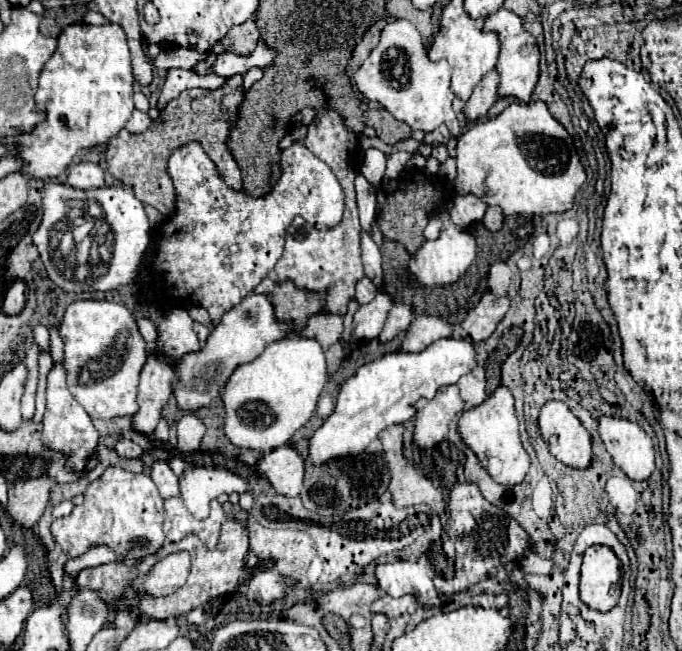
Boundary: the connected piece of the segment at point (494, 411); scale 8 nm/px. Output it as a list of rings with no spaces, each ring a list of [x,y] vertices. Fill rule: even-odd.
[[[499,386],[481,406],[475,406],[461,414],[459,418],[459,432],[465,440],[465,444],[477,454],[481,464],[485,464],[485,470],[489,476],[505,486],[517,486],[523,482],[531,460],[521,444],[519,434],[519,422],[513,408],[513,394],[509,388]]]

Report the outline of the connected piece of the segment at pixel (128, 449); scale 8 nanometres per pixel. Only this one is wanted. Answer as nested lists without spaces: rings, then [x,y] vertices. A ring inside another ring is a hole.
[[[121,440],[117,446],[115,446],[115,452],[123,458],[141,458],[143,456],[143,450],[139,444],[131,442],[131,440]]]

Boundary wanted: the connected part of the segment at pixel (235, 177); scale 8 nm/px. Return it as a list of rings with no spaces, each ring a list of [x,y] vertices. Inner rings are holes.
[[[229,78],[225,82],[223,88],[213,90],[213,92],[205,92],[199,88],[193,90],[185,90],[181,92],[181,96],[177,98],[177,106],[175,100],[171,100],[165,110],[159,114],[157,120],[153,120],[151,128],[143,134],[129,134],[125,128],[113,136],[109,140],[107,152],[105,152],[105,162],[107,162],[107,170],[121,180],[123,184],[131,184],[131,188],[135,190],[135,196],[157,208],[165,218],[175,214],[175,200],[177,200],[177,192],[173,186],[171,176],[167,174],[167,160],[173,154],[173,150],[191,144],[191,142],[199,142],[201,148],[207,152],[207,156],[215,162],[221,178],[225,180],[225,184],[233,190],[241,190],[241,174],[239,168],[231,156],[231,152],[225,146],[215,146],[207,142],[207,134],[211,128],[215,128],[215,138],[225,140],[229,126],[237,120],[237,110],[239,104],[245,98],[245,90],[243,90],[243,78]]]

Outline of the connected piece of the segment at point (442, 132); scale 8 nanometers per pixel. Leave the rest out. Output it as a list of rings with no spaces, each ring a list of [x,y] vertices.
[[[441,124],[441,128],[437,128],[437,132],[431,132],[425,136],[425,144],[447,144],[451,138],[451,132],[445,124]]]

